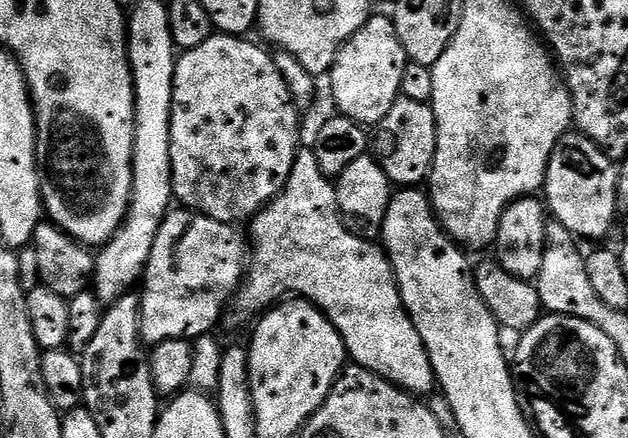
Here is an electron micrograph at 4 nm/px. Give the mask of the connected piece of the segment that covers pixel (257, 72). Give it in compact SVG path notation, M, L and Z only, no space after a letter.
M213 33L209 39L202 41L202 45L198 45L194 49L183 52L176 60L176 72L174 73L174 93L172 94L172 144L170 145L170 161L172 162L172 193L175 202L179 204L181 208L189 211L197 211L200 215L210 217L214 221L222 221L223 223L230 223L233 225L241 225L240 223L247 224L249 221L256 218L256 214L264 207L268 206L277 195L280 194L280 190L286 185L286 181L290 177L290 173L294 169L294 161L296 160L296 154L302 149L302 143L300 143L300 115L296 102L292 100L292 94L290 89L286 85L286 81L282 77L282 73L278 69L275 58L271 54L267 55L262 48L256 43L251 43L251 38L241 37L238 35L221 35L219 33Z

